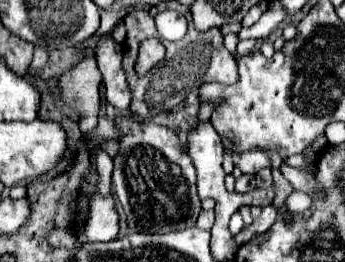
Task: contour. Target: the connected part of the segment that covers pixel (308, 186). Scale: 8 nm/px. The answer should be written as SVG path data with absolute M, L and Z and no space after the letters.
M282 158L280 172L294 186L294 190L300 190L300 192L306 192L306 194L312 192L312 188L314 188L314 174L310 170L292 168L292 166L286 164L286 158Z

